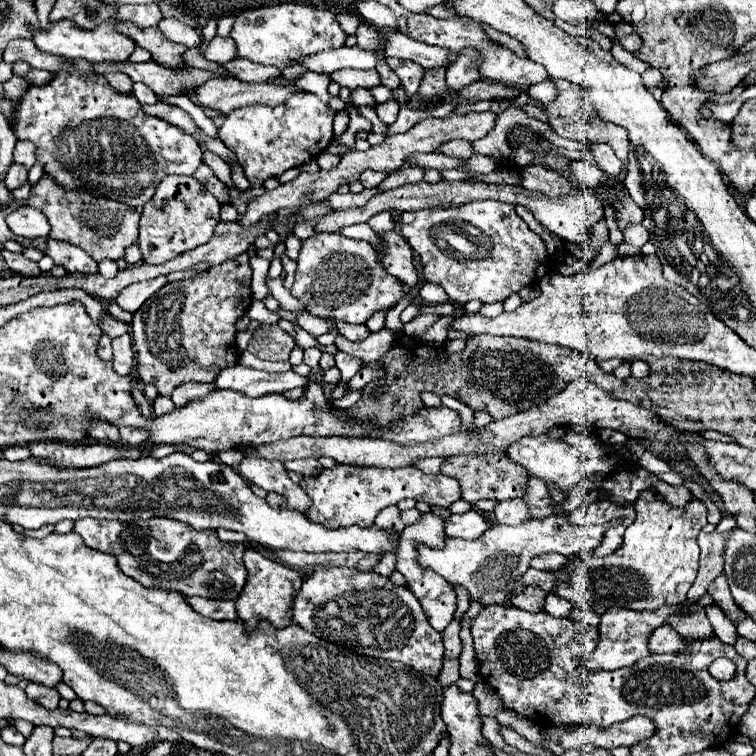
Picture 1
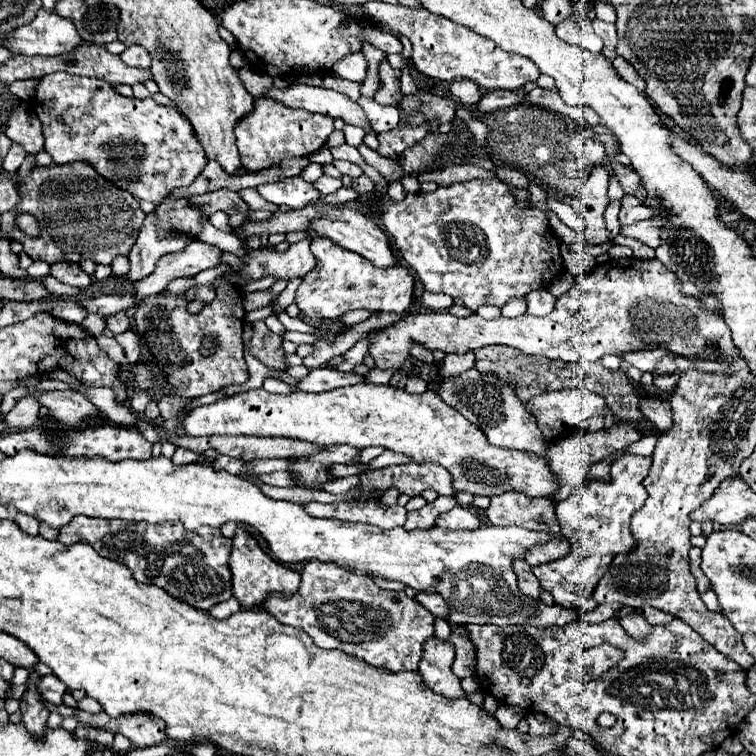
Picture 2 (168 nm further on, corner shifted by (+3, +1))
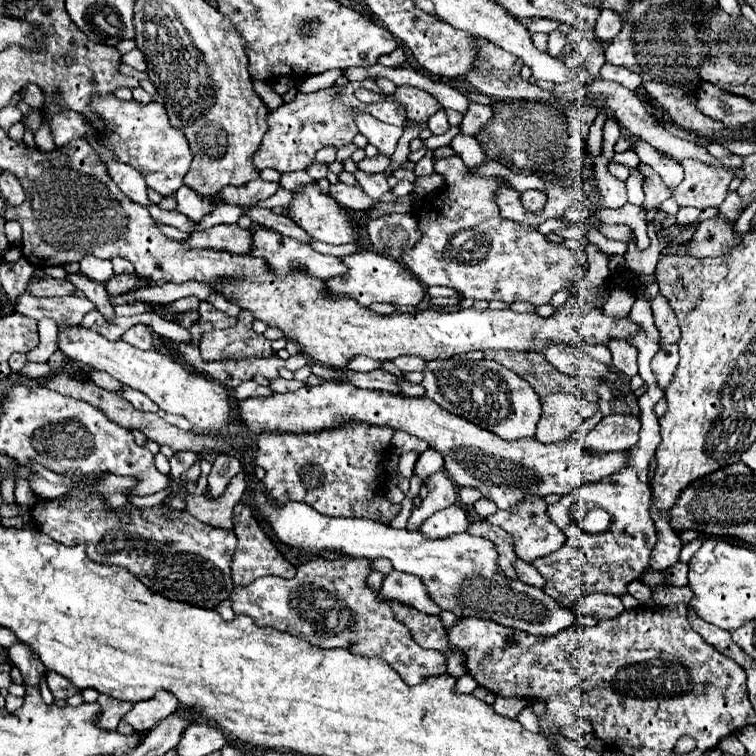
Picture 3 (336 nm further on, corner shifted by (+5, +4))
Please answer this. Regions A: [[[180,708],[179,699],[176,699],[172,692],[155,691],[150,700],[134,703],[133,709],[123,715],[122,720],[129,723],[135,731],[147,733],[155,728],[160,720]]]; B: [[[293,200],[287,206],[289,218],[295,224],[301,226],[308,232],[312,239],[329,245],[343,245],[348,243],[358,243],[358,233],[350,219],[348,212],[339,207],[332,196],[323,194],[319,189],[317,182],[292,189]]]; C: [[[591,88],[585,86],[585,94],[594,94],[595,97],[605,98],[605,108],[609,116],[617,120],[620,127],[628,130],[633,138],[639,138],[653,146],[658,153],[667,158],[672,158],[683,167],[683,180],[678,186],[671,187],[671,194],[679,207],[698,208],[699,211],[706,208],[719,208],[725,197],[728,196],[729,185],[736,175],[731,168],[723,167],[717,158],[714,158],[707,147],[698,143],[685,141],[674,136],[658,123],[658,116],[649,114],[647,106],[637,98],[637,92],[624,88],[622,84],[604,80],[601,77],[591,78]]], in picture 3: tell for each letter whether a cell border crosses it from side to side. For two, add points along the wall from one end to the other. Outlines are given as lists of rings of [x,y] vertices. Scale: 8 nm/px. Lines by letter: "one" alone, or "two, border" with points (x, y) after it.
A: one
B: one
C: two, border (675, 160), (677, 158), (696, 158), (712, 166), (722, 166)

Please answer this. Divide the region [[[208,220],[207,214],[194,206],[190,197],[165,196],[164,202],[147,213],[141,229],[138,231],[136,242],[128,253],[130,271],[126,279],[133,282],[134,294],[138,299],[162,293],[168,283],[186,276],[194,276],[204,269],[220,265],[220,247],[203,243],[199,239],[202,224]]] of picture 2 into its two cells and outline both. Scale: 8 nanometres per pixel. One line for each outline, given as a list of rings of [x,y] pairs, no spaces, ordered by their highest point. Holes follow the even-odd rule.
[[[165,196],[164,202],[157,205],[151,213],[147,213],[144,223],[138,231],[136,242],[133,244],[131,252],[128,253],[130,271],[126,274],[126,279],[136,282],[155,270],[155,265],[162,255],[183,251],[184,247],[199,238],[202,224],[206,220],[208,220],[207,214],[199,207],[194,206],[192,198]]]
[[[199,238],[189,243],[183,251],[178,253],[169,253],[162,255],[155,270],[144,278],[133,282],[134,294],[138,299],[162,293],[168,286],[168,283],[186,276],[194,276],[204,269],[215,268],[220,265],[220,247],[203,243]]]

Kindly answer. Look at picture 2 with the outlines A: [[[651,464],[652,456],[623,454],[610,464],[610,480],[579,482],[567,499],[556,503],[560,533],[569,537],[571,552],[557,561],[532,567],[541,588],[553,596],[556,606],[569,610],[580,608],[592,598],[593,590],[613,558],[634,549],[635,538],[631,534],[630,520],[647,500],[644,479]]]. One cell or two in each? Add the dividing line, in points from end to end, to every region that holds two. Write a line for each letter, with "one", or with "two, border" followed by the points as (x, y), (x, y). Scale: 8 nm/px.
A: one

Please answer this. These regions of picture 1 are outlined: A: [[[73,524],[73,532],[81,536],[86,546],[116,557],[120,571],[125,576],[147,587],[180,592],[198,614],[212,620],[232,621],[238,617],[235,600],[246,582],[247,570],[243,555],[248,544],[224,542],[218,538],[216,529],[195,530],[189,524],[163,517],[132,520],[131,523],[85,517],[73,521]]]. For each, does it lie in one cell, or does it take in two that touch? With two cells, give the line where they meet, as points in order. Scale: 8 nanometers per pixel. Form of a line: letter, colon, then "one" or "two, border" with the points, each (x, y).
A: two, border (186, 597), (196, 595), (205, 598), (234, 601)

